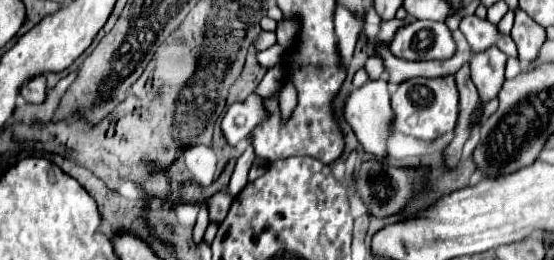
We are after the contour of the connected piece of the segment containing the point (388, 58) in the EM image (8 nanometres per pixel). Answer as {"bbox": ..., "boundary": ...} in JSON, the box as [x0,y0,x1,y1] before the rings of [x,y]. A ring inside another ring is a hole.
{"bbox":[367,29,471,83],"boundary":[[[457,29],[452,33],[455,43],[457,43],[457,51],[451,59],[445,61],[403,61],[399,57],[395,57],[393,53],[389,53],[387,45],[373,45],[373,41],[367,39],[367,47],[375,49],[375,53],[379,53],[379,57],[383,57],[383,65],[385,71],[389,75],[389,83],[401,83],[413,77],[443,77],[443,75],[453,75],[459,71],[459,67],[463,63],[467,63],[467,59],[471,59],[471,47],[467,45],[467,39],[463,37],[463,33]]]}

